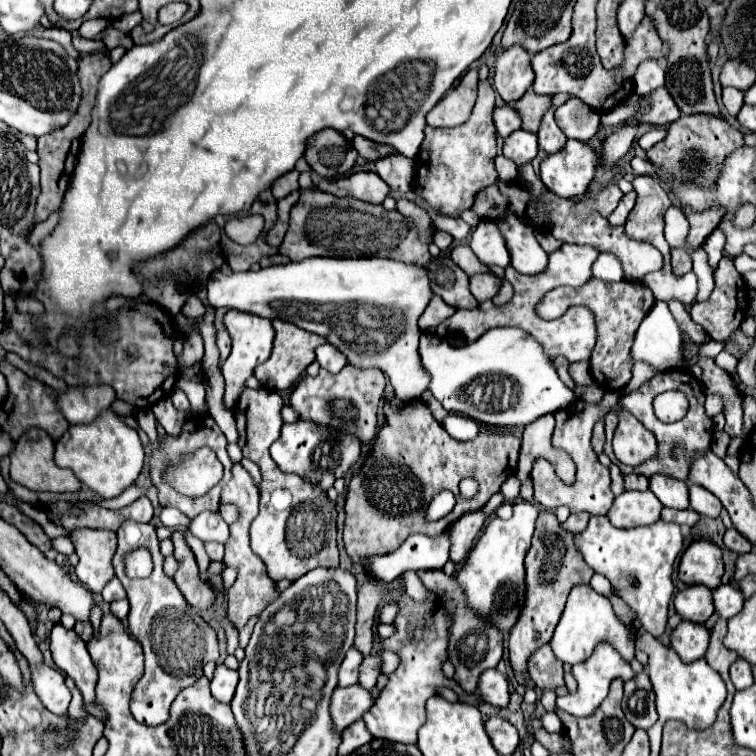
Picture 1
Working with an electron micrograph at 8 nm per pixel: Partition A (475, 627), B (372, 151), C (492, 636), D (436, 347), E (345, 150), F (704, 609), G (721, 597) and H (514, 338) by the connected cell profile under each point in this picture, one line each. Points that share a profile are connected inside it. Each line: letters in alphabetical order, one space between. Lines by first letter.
A C
B
D H
E
F
G

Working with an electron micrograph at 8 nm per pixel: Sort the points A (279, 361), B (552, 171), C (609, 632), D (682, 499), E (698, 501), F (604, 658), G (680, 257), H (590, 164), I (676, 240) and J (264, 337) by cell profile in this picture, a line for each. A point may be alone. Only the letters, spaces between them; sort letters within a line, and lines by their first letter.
A
B H
C
D
E
F
G
I
J

